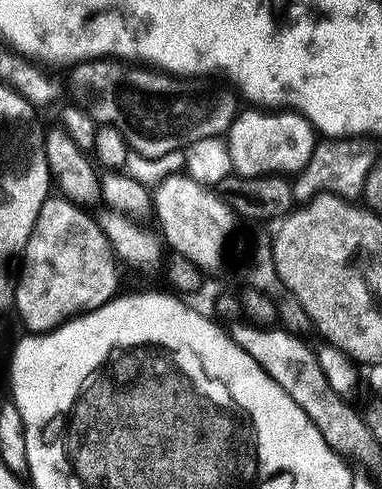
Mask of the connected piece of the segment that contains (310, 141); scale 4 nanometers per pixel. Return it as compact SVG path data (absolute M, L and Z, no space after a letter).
M240 111L238 118L225 133L234 171L240 176L297 174L309 162L317 143L317 133L298 111Z

